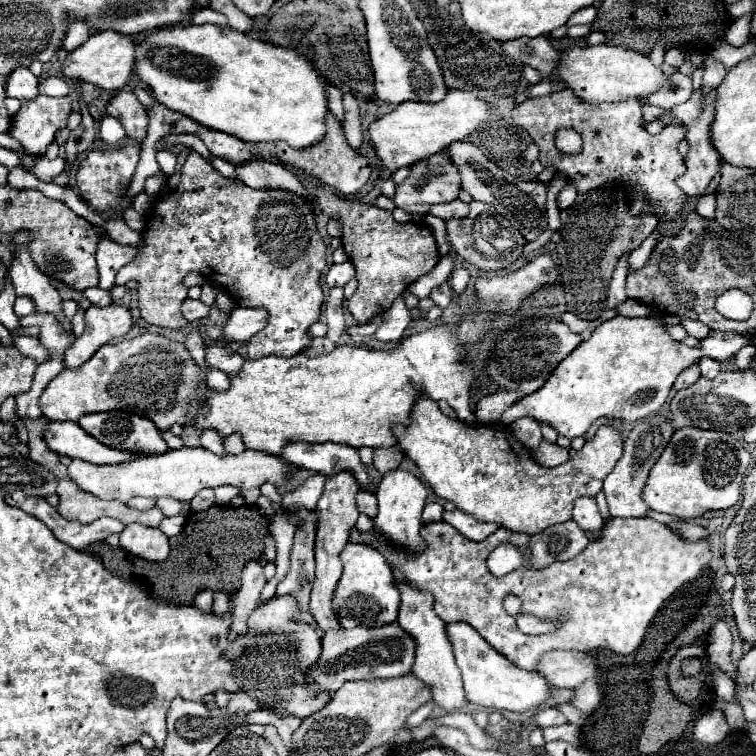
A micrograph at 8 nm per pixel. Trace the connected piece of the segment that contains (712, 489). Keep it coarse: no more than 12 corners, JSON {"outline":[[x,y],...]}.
{"outline":[[678,429],[644,501],[696,519],[740,499],[750,453],[730,433]]}

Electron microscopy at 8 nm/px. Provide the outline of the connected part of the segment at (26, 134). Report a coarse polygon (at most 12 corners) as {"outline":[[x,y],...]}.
{"outline":[[70,97],[24,99],[8,133],[44,155],[66,127]]}

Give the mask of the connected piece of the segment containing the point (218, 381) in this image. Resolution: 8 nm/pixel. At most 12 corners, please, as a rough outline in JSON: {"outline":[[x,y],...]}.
{"outline":[[208,369],[206,385],[216,391],[228,391],[228,375]]}

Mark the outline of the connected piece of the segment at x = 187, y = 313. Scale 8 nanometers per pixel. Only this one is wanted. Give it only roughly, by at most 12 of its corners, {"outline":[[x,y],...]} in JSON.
{"outline":[[186,299],[182,313],[188,321],[198,321],[208,315],[200,299]]}

